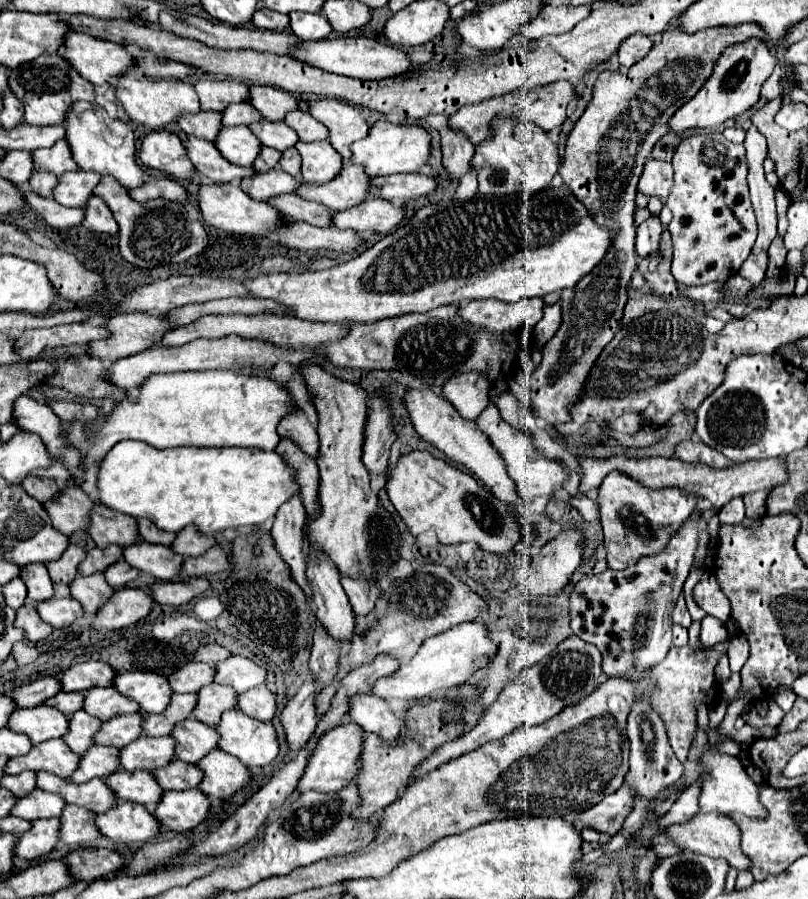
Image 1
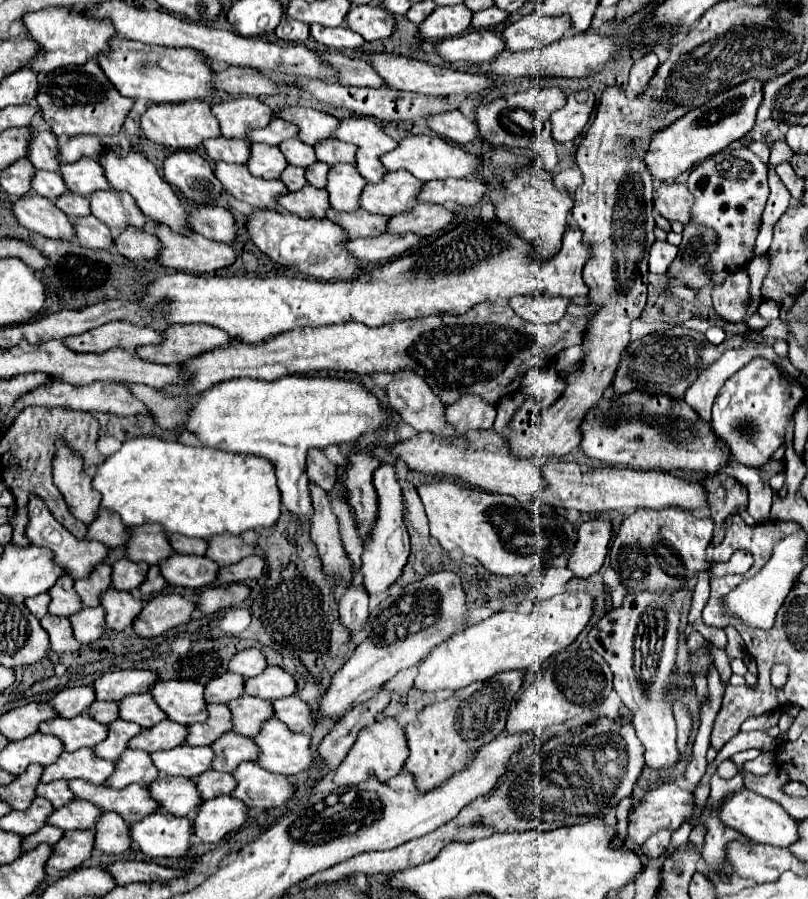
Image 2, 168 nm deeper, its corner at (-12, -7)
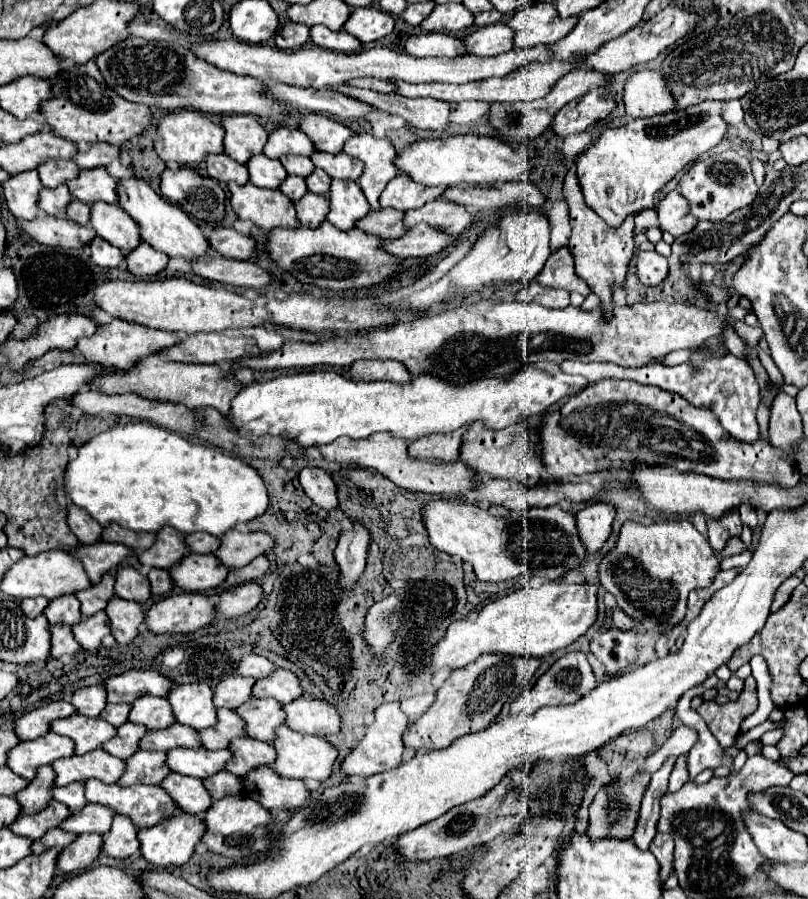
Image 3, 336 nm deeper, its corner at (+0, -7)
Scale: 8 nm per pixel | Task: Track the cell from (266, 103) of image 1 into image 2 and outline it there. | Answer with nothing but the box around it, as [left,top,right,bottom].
[280,106,340,146]

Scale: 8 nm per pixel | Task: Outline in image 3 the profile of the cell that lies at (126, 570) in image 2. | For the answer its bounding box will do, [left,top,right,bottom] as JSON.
[114,566,150,604]

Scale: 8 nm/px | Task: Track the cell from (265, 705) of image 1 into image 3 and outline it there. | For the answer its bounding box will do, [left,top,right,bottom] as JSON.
[282,698,340,736]

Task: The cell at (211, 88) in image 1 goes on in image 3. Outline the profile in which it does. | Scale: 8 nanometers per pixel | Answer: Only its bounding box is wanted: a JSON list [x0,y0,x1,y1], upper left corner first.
[220,114,268,164]

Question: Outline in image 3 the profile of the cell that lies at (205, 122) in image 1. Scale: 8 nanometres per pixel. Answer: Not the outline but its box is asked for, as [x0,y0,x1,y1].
[206,152,248,184]

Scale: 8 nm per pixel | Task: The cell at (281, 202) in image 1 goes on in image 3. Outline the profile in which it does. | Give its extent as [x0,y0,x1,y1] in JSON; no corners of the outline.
[356,208,406,240]

